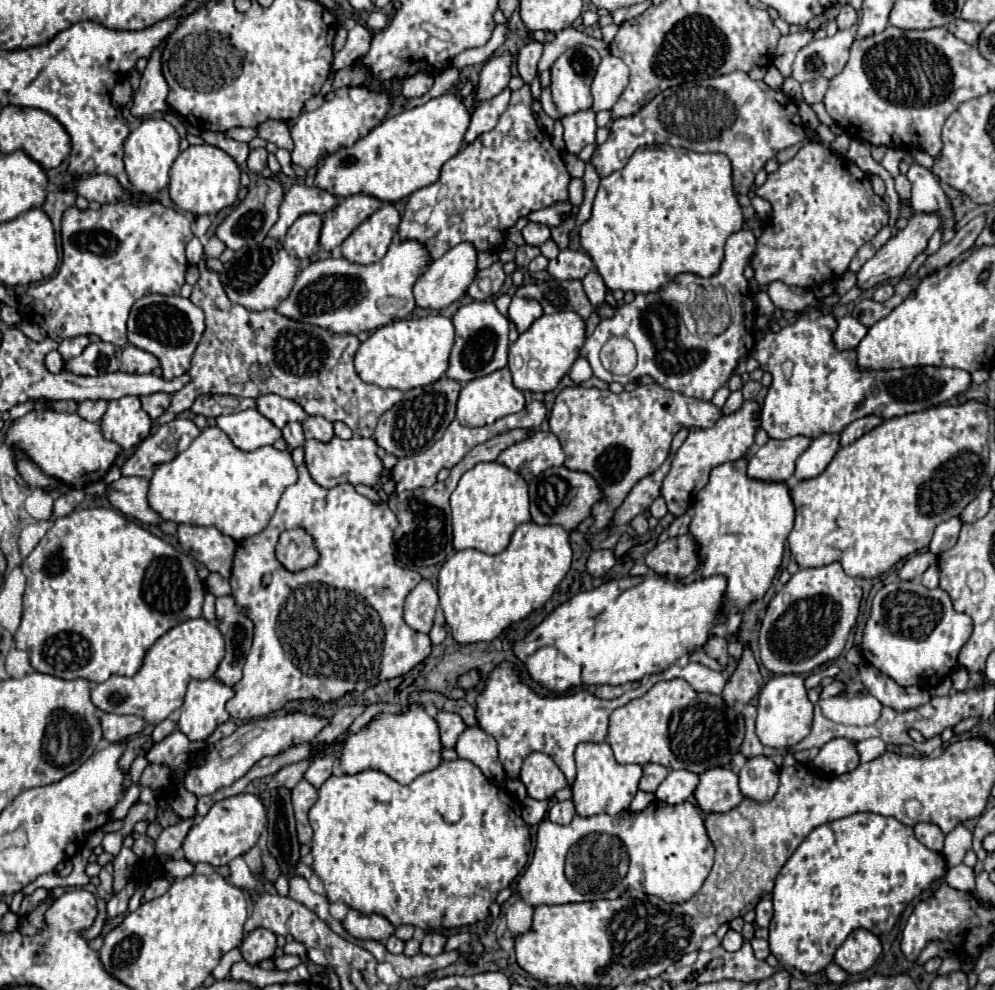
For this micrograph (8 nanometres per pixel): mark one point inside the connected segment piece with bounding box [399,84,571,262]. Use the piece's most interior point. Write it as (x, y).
(513, 170)

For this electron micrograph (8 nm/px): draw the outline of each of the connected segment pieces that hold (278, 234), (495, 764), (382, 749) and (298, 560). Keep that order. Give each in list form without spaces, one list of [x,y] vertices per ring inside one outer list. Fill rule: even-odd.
[[[293,184],[293,188],[287,190],[281,202],[279,220],[269,230],[269,236],[283,242],[285,232],[301,214],[309,214],[309,212],[325,214],[331,208],[335,208],[335,204],[337,204],[337,196],[329,194],[327,190],[321,190],[317,186],[307,186],[307,184]]]
[[[465,728],[455,746],[459,758],[465,758],[479,766],[479,770],[499,787],[504,787],[505,770],[497,758],[497,742],[491,734],[483,732],[481,728]]]
[[[403,706],[397,712],[379,712],[361,730],[347,736],[339,754],[339,766],[343,774],[379,770],[399,784],[411,784],[419,774],[433,770],[439,762],[439,728],[437,722],[423,710],[423,706]]]
[[[301,528],[285,530],[279,536],[277,560],[285,566],[285,570],[297,572],[315,566],[319,556],[321,554],[317,554],[317,546],[313,546],[313,538],[309,538],[309,534],[303,532]]]

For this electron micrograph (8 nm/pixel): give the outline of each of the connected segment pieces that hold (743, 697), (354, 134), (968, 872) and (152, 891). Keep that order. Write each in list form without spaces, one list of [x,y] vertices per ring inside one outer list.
[[[747,644],[745,646],[741,660],[735,668],[735,672],[729,676],[725,690],[723,690],[723,698],[733,706],[735,702],[749,702],[761,688],[763,678],[759,674],[759,666],[755,662],[753,650]]]
[[[363,86],[339,88],[333,102],[323,102],[317,110],[301,114],[299,120],[293,124],[291,128],[291,138],[295,144],[291,152],[293,164],[309,170],[311,166],[317,166],[325,156],[335,154],[345,146],[353,146],[357,138],[369,134],[369,130],[383,120],[383,116],[389,110],[389,104],[391,104],[391,96],[369,92]]]
[[[959,864],[959,866],[953,866],[947,870],[947,876],[945,876],[945,882],[955,888],[955,890],[961,890],[961,892],[973,892],[975,890],[975,874],[969,866],[965,864]]]
[[[159,876],[159,878],[155,878],[155,880],[149,882],[149,886],[147,886],[147,890],[145,890],[145,900],[159,898],[159,896],[163,896],[167,890],[169,890],[169,882]]]

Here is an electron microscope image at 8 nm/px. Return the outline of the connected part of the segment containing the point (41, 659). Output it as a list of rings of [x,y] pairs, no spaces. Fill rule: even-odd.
[[[77,508],[57,518],[37,548],[23,560],[21,570],[27,576],[27,590],[15,646],[29,654],[37,672],[65,680],[85,678],[99,684],[113,674],[133,676],[147,650],[169,628],[199,618],[203,612],[205,586],[191,558],[113,508]]]

